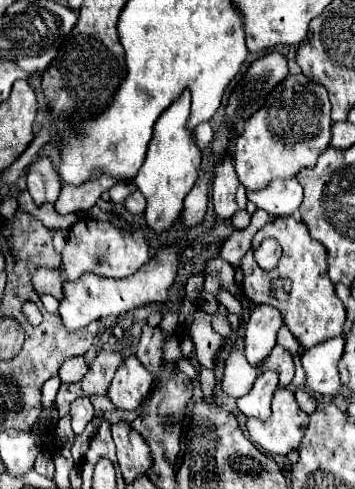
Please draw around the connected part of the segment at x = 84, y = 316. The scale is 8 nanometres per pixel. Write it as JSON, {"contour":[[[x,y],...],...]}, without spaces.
{"contour":[[[170,245],[156,251],[156,255],[140,269],[136,275],[128,279],[104,279],[96,275],[84,275],[80,281],[72,281],[64,285],[64,301],[60,303],[60,317],[64,327],[70,331],[86,327],[90,321],[106,319],[106,317],[120,317],[128,311],[144,307],[148,303],[166,303],[168,289],[174,285],[178,275],[178,255],[180,247]]]}

